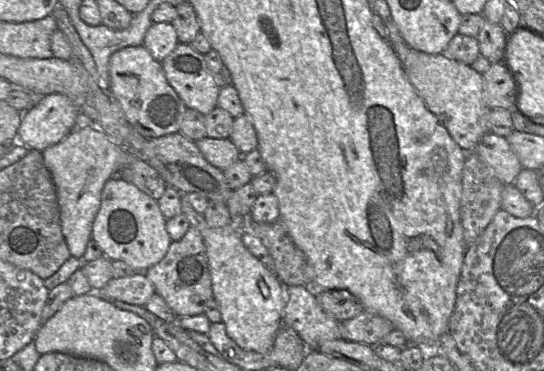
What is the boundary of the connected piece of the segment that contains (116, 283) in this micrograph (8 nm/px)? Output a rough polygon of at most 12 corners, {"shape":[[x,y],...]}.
{"shape":[[145,272],[112,278],[96,293],[145,306],[156,290]]}

